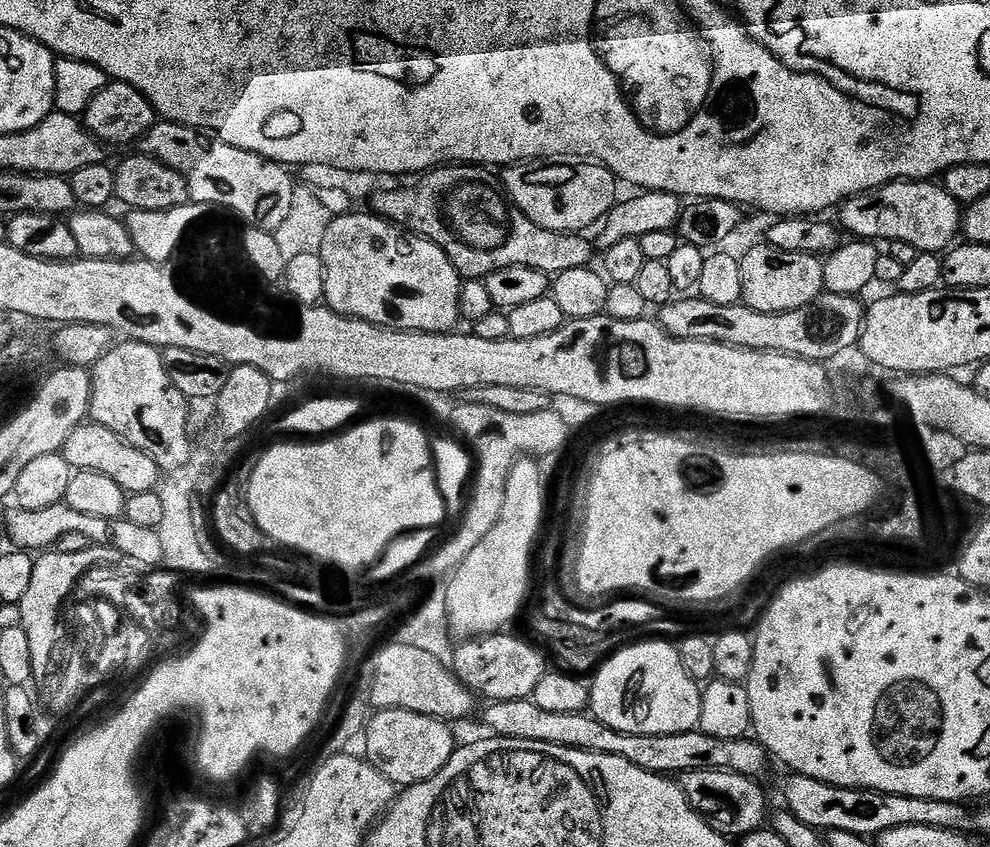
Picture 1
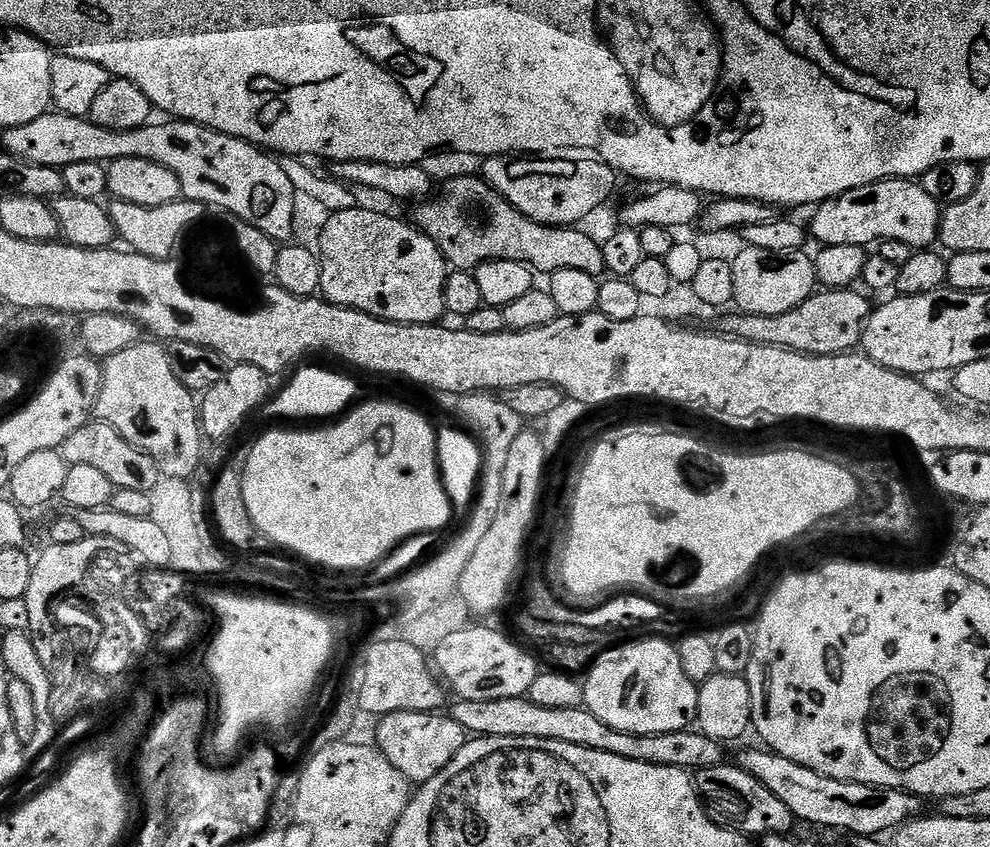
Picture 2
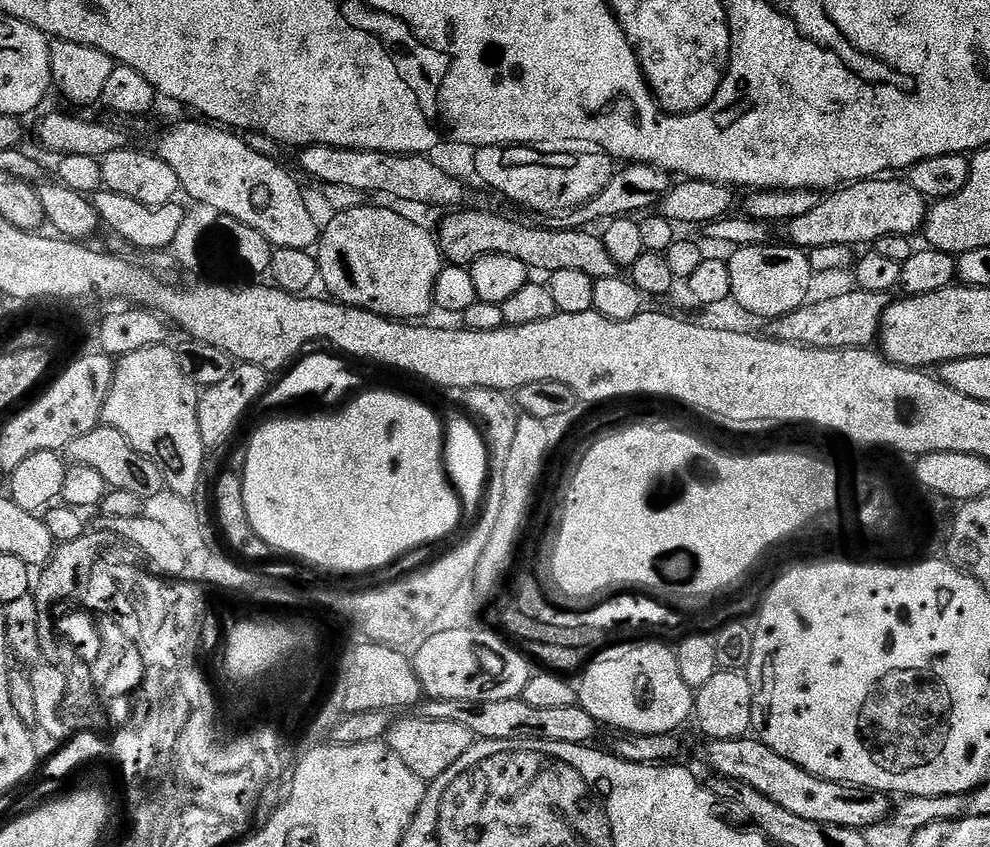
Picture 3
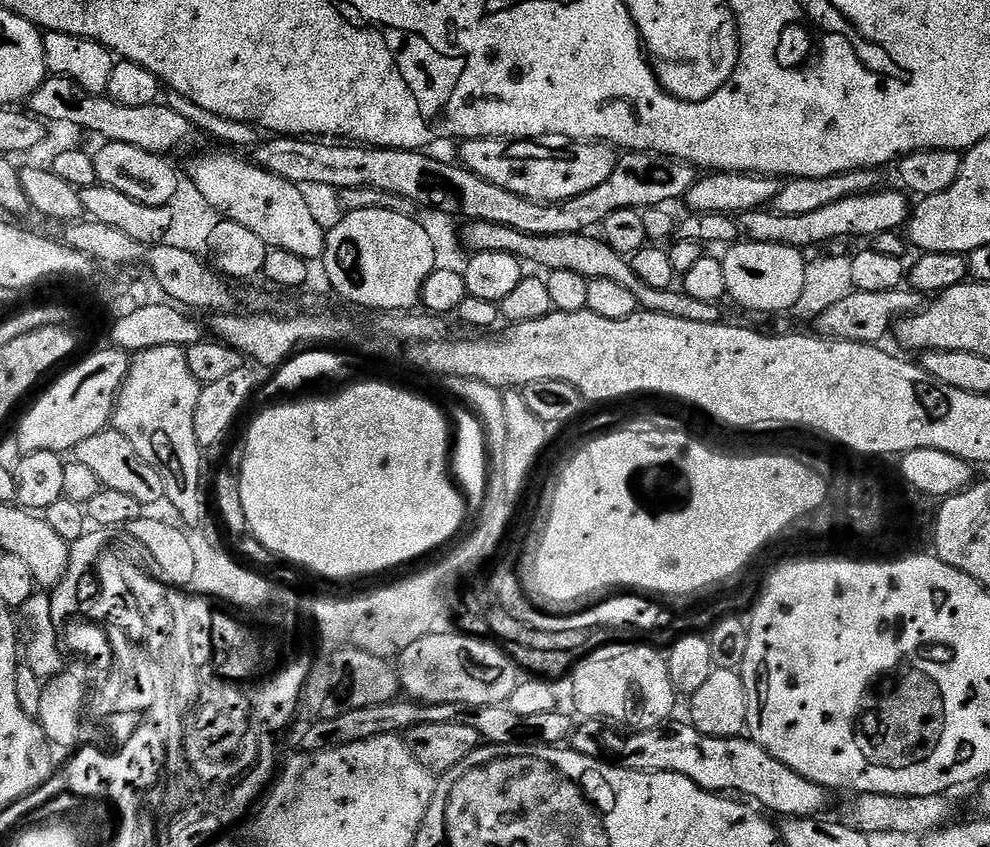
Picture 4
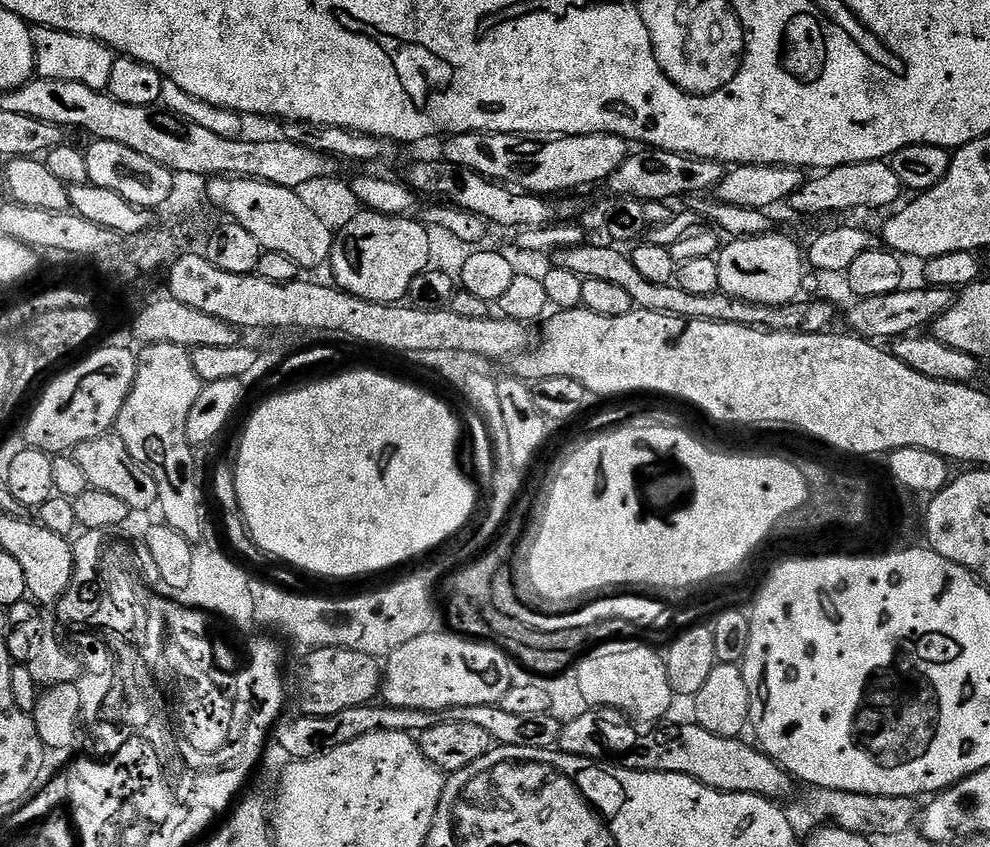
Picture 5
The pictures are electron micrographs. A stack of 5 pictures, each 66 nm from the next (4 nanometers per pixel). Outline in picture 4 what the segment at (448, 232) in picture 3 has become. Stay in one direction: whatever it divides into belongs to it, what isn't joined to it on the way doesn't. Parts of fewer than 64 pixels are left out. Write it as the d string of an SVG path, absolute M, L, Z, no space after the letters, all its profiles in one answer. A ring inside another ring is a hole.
M481 220L469 223L468 229L462 232L462 244L469 253L477 252L505 252L516 256L529 265L541 264L544 270L571 270L573 274L582 274L587 280L606 278L610 282L618 282L625 290L634 294L637 305L645 313L657 316L666 314L670 318L682 318L682 322L702 322L703 324L721 323L722 310L720 304L698 302L698 298L690 298L683 290L675 287L666 290L654 290L654 286L646 286L634 274L629 257L623 256L612 249L606 240L596 234L554 234L553 236L531 236L522 234L518 230L510 230L510 226L487 224ZM596 235L596 236L592 236ZM529 260L529 261L528 261Z

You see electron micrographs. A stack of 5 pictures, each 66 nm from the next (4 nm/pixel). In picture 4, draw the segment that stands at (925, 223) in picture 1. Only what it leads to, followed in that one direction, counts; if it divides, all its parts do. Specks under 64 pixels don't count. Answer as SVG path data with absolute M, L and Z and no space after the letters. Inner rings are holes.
M877 190L868 192L865 196L842 198L842 202L822 206L821 209L814 210L813 213L802 214L801 217L778 215L770 210L763 209L744 212L738 218L738 225L741 233L751 243L788 245L791 248L801 250L810 246L821 247L834 241L847 239L848 236L873 238L883 232L895 232L903 229L907 225L910 215L909 197L903 191L884 191Z

